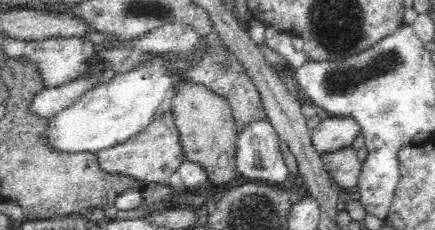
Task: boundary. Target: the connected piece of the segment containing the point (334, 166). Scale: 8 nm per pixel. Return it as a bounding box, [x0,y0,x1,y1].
[320,146,363,191]

